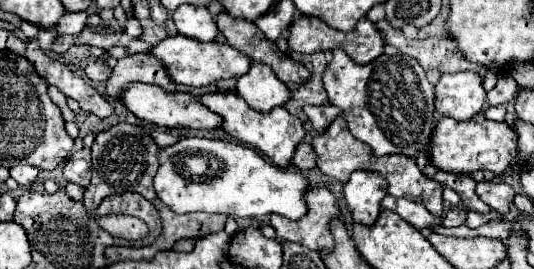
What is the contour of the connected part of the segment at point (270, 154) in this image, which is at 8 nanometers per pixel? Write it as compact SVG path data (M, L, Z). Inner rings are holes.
M237 92L207 94L207 108L223 118L221 128L227 134L231 134L233 138L237 138L243 144L249 144L249 146L261 150L261 154L265 154L265 158L269 158L279 168L287 168L291 164L295 148L305 136L301 120L297 116L289 114L285 108L279 106L279 108L273 108L271 112L263 114L263 112L257 112L257 110L249 108L247 102L241 100L241 96L237 96Z

